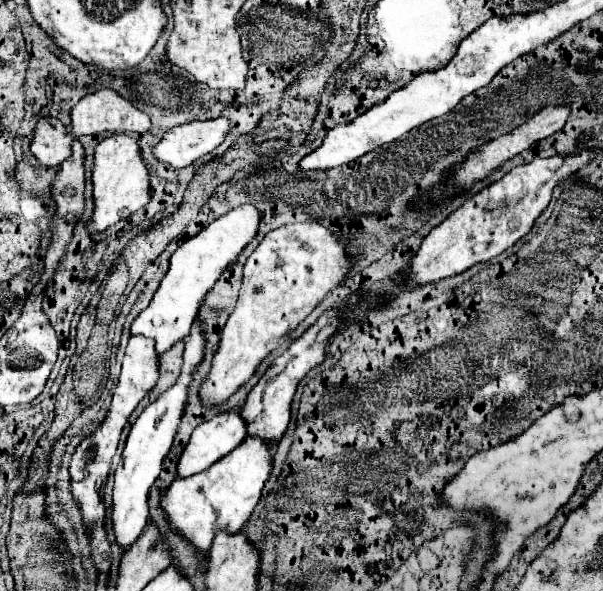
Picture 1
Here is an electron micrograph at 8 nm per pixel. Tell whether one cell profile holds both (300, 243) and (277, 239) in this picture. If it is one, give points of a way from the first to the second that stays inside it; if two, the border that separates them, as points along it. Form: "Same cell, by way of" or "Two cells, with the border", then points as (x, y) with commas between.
Same cell, by way of (288, 242)

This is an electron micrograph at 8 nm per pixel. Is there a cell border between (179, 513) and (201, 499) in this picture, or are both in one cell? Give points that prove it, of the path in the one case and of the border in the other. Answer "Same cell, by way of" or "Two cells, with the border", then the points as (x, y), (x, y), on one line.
Same cell, by way of (188, 501)

